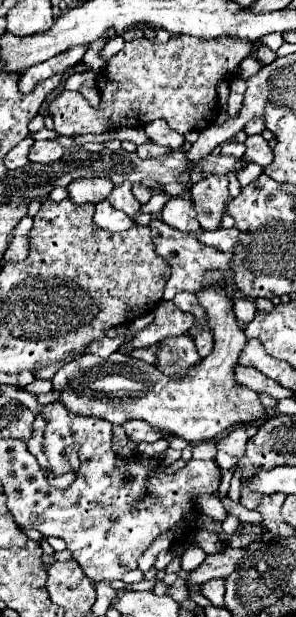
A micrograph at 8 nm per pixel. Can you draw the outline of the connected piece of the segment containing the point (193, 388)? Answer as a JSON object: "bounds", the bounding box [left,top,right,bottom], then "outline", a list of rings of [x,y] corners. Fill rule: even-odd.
{"bounds":[52,273,264,443],"outline":[[[208,273],[204,281],[206,289],[198,293],[216,339],[214,349],[198,365],[190,367],[184,377],[164,375],[154,365],[122,353],[112,353],[106,359],[92,353],[82,353],[52,377],[52,391],[60,395],[56,401],[62,403],[72,415],[98,417],[112,425],[142,419],[158,431],[174,433],[176,437],[194,443],[216,439],[236,423],[262,419],[264,405],[258,401],[258,393],[240,385],[234,375],[238,357],[246,347],[246,337],[232,313],[232,301],[226,297],[220,283],[222,279],[218,279],[218,273]]]}

